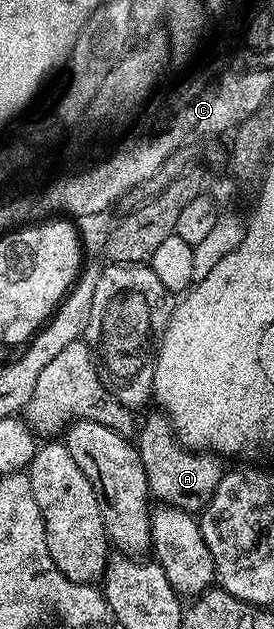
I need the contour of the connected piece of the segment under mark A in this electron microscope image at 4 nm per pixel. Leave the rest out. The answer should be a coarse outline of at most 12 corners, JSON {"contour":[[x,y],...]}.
{"contour":[[165,414],[136,435],[150,494],[200,513],[223,460],[180,442]]}

